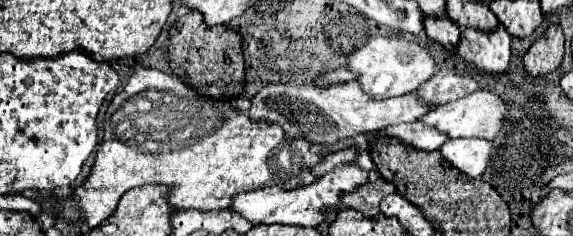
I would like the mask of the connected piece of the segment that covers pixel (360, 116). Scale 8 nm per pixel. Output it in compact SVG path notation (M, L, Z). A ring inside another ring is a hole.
M359 82L335 84L323 90L315 88L315 84L267 84L259 94L253 96L249 116L251 120L267 120L279 124L291 138L305 138L315 146L327 146L335 144L337 140L353 138L357 134L379 132L393 124L415 122L421 116L429 114L433 108L435 106L431 104L423 104L415 92L391 100L375 100L363 92Z

